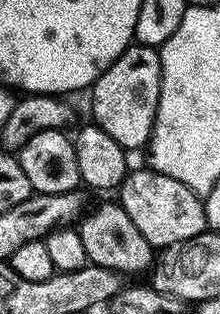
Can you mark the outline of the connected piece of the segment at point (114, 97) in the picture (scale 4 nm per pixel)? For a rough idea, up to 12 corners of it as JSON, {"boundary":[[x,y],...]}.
{"boundary":[[128,50],[90,87],[91,120],[143,150],[160,102],[160,54]]}

